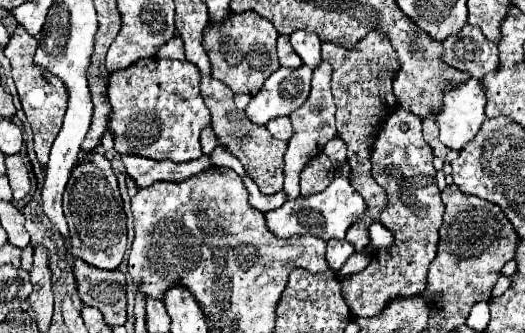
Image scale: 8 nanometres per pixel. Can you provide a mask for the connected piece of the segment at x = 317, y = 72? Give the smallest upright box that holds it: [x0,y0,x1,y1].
[283,62,337,200]

